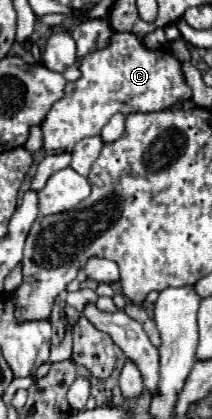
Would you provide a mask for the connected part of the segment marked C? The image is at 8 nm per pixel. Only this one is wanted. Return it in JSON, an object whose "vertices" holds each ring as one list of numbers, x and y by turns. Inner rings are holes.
{"vertices":[[115,33,109,47,89,53,83,59,81,73,81,79,67,83,65,97,53,105,41,123,47,153,71,151,77,141,99,135,115,113,161,111,191,99,191,89,181,75,179,61,169,51,145,49,133,33]]}

